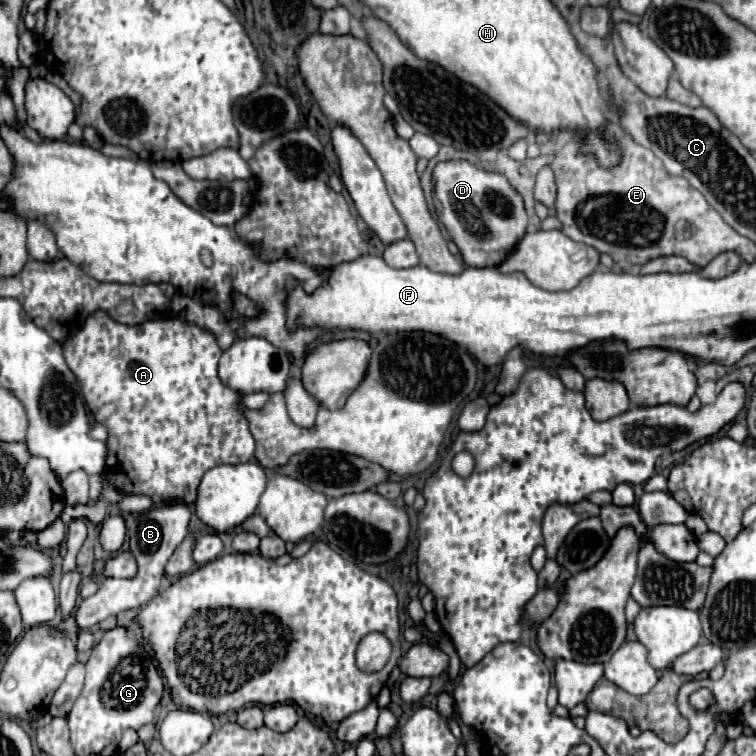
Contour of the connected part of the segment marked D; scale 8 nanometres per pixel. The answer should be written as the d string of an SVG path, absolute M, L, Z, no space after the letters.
M468 160L438 162L434 172L434 208L468 266L500 264L526 234L528 216L522 196L498 172L486 172Z

